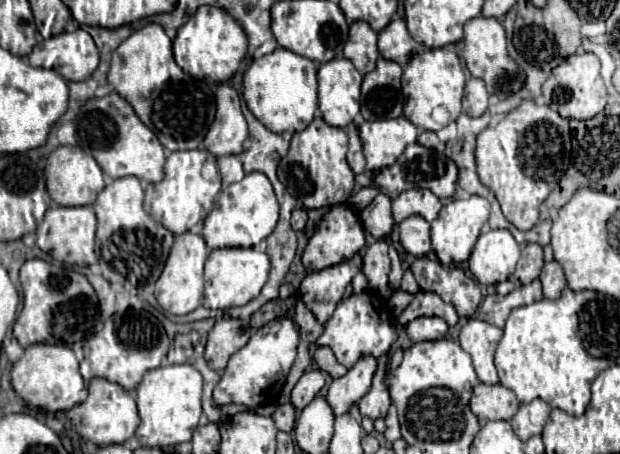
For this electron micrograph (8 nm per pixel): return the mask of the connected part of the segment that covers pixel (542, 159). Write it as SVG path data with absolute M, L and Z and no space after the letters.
M524 101L522 107L506 115L496 127L486 127L478 135L476 165L480 181L494 191L504 217L520 231L528 231L538 221L542 201L570 165L568 121L550 107Z

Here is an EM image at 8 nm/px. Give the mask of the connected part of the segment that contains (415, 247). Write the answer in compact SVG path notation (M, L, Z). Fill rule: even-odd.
M410 215L398 225L402 247L414 255L424 257L430 253L430 223L420 215Z

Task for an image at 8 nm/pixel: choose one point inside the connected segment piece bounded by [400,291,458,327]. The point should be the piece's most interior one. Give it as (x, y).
(425, 303)

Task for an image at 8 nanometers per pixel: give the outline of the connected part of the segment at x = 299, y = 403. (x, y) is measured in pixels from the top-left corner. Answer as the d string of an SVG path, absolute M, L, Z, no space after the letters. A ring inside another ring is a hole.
M318 369L314 371L306 371L300 381L296 383L296 387L292 389L292 405L296 409L304 409L324 387L324 377Z

